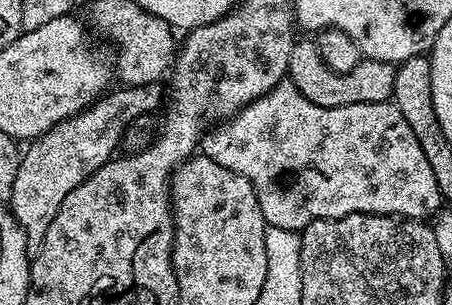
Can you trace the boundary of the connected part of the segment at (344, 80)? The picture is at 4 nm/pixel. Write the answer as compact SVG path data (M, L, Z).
M299 38L292 49L292 57L288 57L288 69L286 74L289 82L296 85L296 89L300 89L300 93L304 93L304 97L308 97L308 101L312 101L312 105L324 105L325 107L339 107L340 105L360 105L361 103L384 103L393 96L394 93L394 68L395 64L385 63L384 61L376 61L375 59L362 58L356 65L356 69L352 69L347 75L337 75L332 69L328 69L328 65L324 65L324 61L318 52L317 42Z

